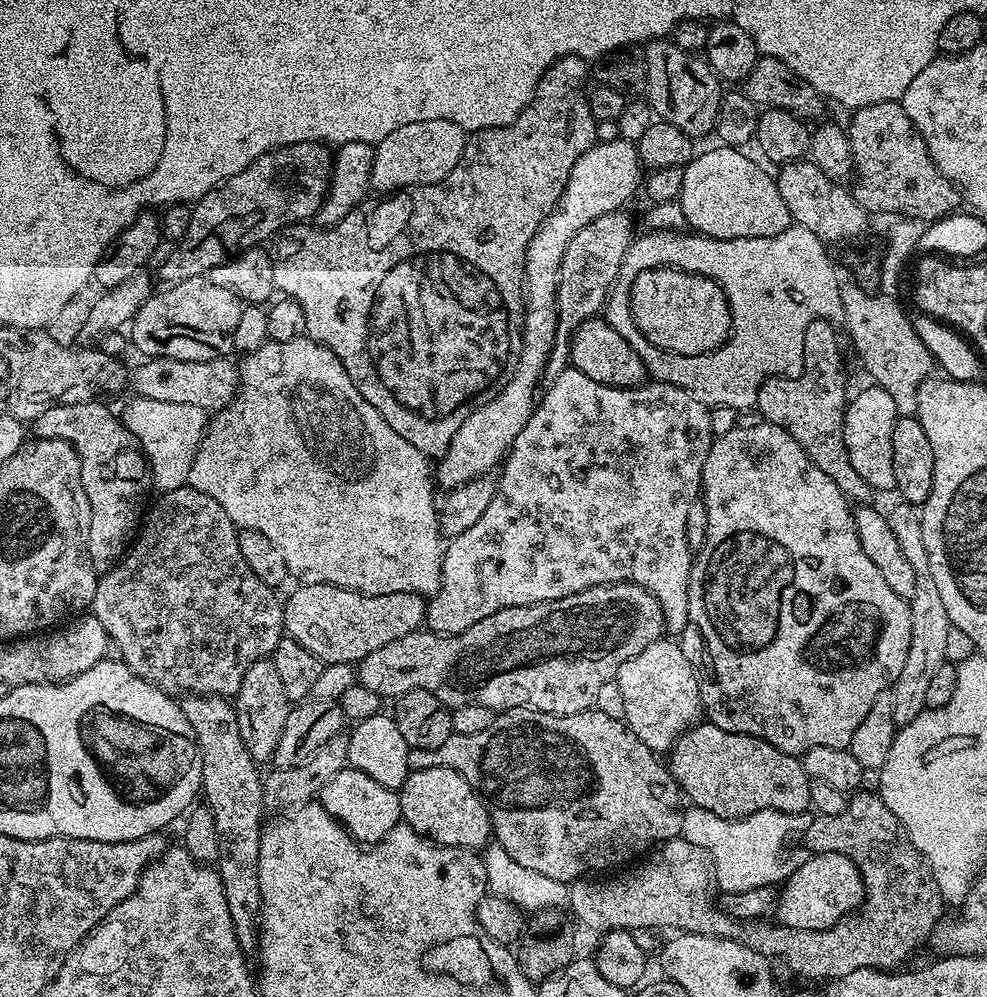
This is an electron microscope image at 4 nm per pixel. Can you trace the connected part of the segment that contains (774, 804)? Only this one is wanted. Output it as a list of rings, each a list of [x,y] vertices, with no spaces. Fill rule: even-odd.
[[[697,722],[688,731],[683,732],[672,745],[666,763],[681,793],[695,807],[710,810],[723,820],[741,820],[742,817],[754,814],[758,810],[807,812],[812,803],[812,781],[808,779],[804,765],[797,757],[770,746],[770,742],[761,740],[758,736],[722,730],[707,722]]]

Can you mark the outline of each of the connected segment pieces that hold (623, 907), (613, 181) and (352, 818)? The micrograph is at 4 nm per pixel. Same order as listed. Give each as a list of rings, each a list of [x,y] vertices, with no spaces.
[[[875,791],[863,792],[849,799],[842,814],[817,815],[811,826],[802,833],[802,840],[809,853],[846,854],[846,858],[856,863],[864,879],[864,902],[859,911],[824,930],[782,928],[775,922],[764,924],[768,922],[741,922],[732,919],[722,911],[718,903],[718,888],[714,883],[712,859],[708,856],[707,848],[694,846],[694,842],[686,842],[682,838],[665,840],[647,857],[649,860],[638,865],[625,880],[596,880],[593,884],[588,878],[571,881],[566,892],[566,904],[569,904],[567,907],[577,925],[585,924],[597,934],[637,930],[636,928],[676,928],[672,930],[719,936],[721,940],[739,940],[741,944],[753,948],[755,952],[761,952],[773,961],[781,960],[790,971],[797,972],[800,976],[817,976],[820,980],[827,976],[839,978],[854,974],[854,970],[859,968],[899,969],[907,965],[904,963],[911,958],[912,951],[923,940],[925,943],[931,937],[936,923],[945,915],[946,902],[940,893],[936,873],[928,867],[924,855],[910,842],[902,822],[898,822],[898,818],[890,814],[890,810]]]
[[[616,139],[614,141],[602,141],[595,143],[574,162],[574,170],[570,170],[570,178],[558,198],[558,202],[552,207],[552,212],[540,224],[540,228],[530,238],[530,246],[524,252],[524,326],[520,330],[520,352],[516,356],[516,367],[512,369],[512,377],[506,382],[506,386],[490,402],[479,404],[471,412],[465,415],[462,426],[458,426],[458,434],[450,442],[450,446],[439,457],[434,468],[434,480],[444,490],[458,488],[471,480],[479,480],[487,477],[492,467],[497,465],[507,456],[512,449],[514,438],[522,434],[522,426],[530,422],[532,409],[538,403],[538,388],[536,383],[540,375],[545,375],[548,367],[548,359],[552,353],[552,347],[556,345],[556,291],[558,290],[558,274],[562,266],[562,256],[566,254],[566,246],[570,246],[570,238],[582,230],[594,218],[602,218],[602,214],[619,212],[625,207],[624,203],[635,194],[636,188],[642,184],[642,165],[640,163],[637,145],[628,140]]]
[[[351,766],[334,774],[334,778],[322,786],[318,802],[338,823],[343,824],[354,839],[365,846],[386,839],[402,820],[399,791],[382,786],[382,782],[374,782],[370,774],[362,774],[362,770]]]

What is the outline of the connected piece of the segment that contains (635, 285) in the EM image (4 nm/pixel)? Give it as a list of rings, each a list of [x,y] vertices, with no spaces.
[[[654,268],[644,271],[632,283],[631,314],[635,324],[652,345],[670,350],[676,356],[701,356],[716,351],[731,335],[732,315],[725,292],[716,282],[692,272],[678,271],[675,268]]]

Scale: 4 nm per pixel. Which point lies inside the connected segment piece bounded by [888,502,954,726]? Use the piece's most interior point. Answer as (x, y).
(930, 626)

